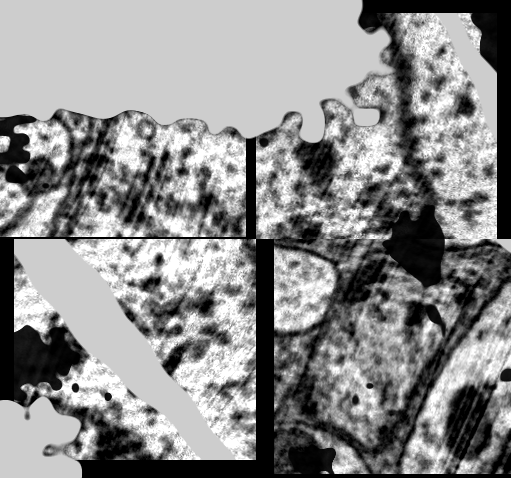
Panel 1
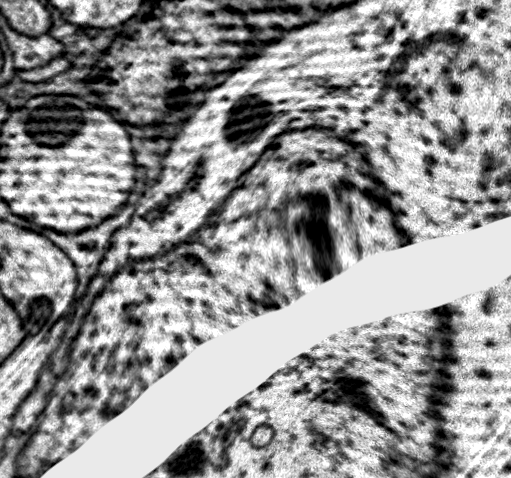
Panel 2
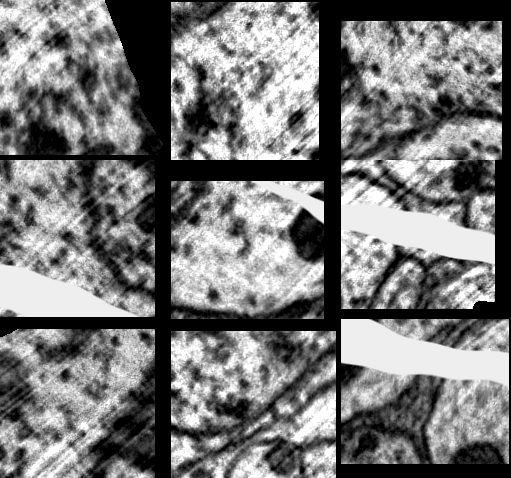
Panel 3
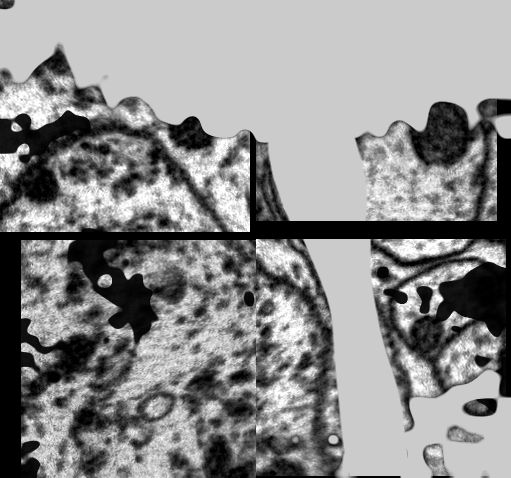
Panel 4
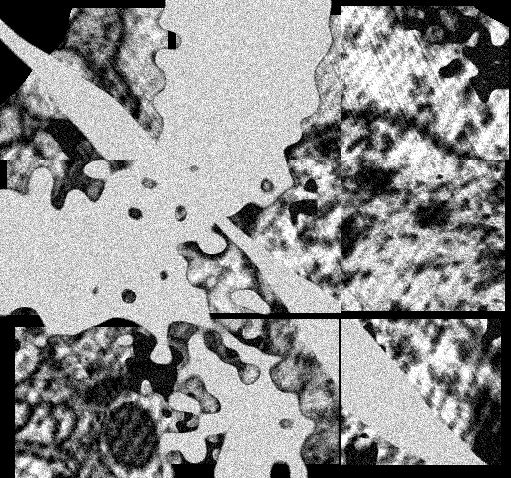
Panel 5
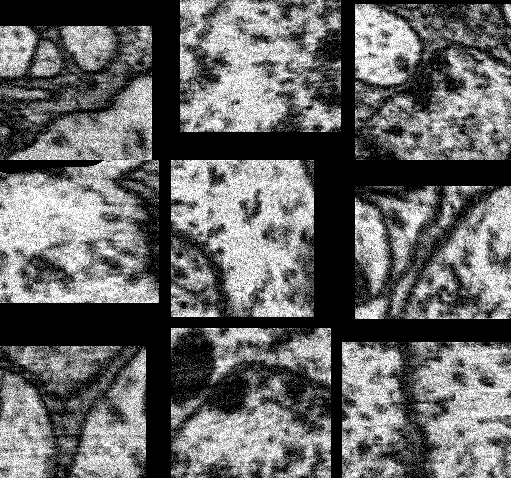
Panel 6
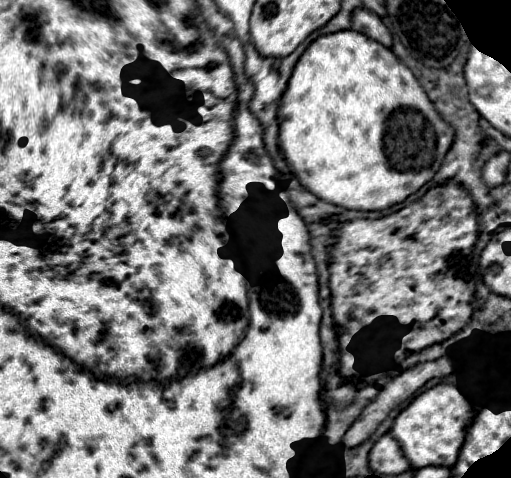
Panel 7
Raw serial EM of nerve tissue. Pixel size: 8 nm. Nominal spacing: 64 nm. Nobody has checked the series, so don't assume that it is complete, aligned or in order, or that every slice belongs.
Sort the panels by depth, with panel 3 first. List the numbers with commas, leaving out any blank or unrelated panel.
3, 2, 4, 1, 5, 6, 7

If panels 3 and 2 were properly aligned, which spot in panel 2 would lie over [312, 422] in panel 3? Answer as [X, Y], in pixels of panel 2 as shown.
[25, 363]

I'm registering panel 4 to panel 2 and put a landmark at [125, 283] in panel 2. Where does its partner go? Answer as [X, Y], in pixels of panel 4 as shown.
[294, 311]

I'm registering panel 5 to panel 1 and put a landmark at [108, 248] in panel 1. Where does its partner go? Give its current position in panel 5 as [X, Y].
[151, 90]

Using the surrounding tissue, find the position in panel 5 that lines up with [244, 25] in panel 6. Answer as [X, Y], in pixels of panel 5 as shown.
[369, 267]

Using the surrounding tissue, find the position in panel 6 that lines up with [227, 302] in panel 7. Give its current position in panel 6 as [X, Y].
[230, 408]

